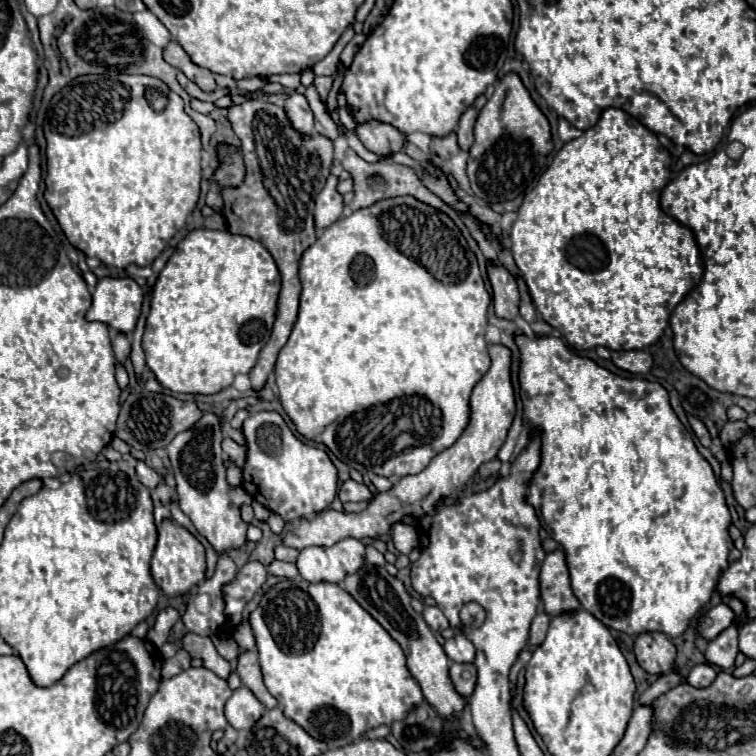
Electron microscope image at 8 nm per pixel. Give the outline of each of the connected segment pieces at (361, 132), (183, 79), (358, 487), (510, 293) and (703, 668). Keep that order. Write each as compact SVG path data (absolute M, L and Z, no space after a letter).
M355 120L355 128L357 138L363 142L363 146L381 156L389 152L399 152L405 144L405 138L397 128L379 120L367 120L367 122Z
M177 72L177 80L179 80L179 84L185 88L185 92L187 92L189 96L193 96L193 98L209 100L209 102L213 102L213 100L217 100L217 98L219 98L217 90L213 90L213 92L205 92L205 90L201 90L201 88L199 88L195 82L191 82L183 72Z
M347 480L341 490L339 490L339 500L341 502L361 502L361 500L371 500L371 492L365 484L359 484L355 480Z
M489 266L489 280L495 314L505 320L515 320L519 316L519 290L515 278L505 266Z
M697 664L697 666L689 672L687 682L689 682L691 686L695 686L695 688L705 688L705 686L709 686L709 684L715 680L715 676L717 676L717 670L715 670L711 664Z

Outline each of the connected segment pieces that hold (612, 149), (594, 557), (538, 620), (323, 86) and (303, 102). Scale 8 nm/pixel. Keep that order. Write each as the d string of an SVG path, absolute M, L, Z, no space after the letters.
M607 108L593 128L585 130L579 138L567 142L557 152L551 166L539 178L537 186L531 190L529 196L523 198L523 204L519 206L519 216L511 228L511 252L513 252L517 268L521 270L527 282L527 288L529 288L529 294L533 298L537 312L547 324L559 330L571 346L579 350L587 350L595 346L605 346L609 350L639 350L639 348L651 346L653 342L659 340L659 336L667 328L673 308L699 284L703 276L703 260L701 260L699 246L695 242L693 232L681 222L677 222L675 218L667 216L659 206L661 188L665 188L667 182L669 182L667 150L661 146L659 138L651 130L647 130L641 122L631 118L627 112L619 108Z
M517 336L515 342L517 342L519 350L521 350L519 384L521 384L521 400L523 400L523 406L525 406L525 418L527 418L525 422L527 422L529 428L531 428L531 426L539 426L539 430L543 430L541 466L539 466L539 470L535 472L535 476L533 476L533 480L531 480L527 502L533 504L535 510L537 510L537 506L539 506L539 516L541 516L541 520L547 520L547 528L553 532L551 538L557 540L557 542L565 548L565 554L567 554L567 566L569 566L569 574L571 574L571 584L573 584L573 592L575 592L577 600L579 600L581 606L583 606L587 612L591 612L597 620L603 620L603 624L605 624L607 628L613 628L613 630L619 630L619 632L625 632L625 634L663 632L663 634L667 634L667 638L677 638L677 636L681 636L681 634L687 630L687 626L689 626L689 622L693 620L693 616L695 616L695 614L697 614L697 612L699 612L699 610L711 600L711 594L713 594L715 588L717 588L717 580L719 580L719 576L721 576L721 574L727 570L727 566L729 566L729 562L727 562L727 554L729 554L729 550L731 550L731 546L733 546L731 536L729 536L731 514L729 514L729 508L727 508L727 502L725 502L725 494L723 494L723 490L721 490L721 486L719 486L719 482L717 482L717 478L715 478L715 474L713 474L711 464L709 464L709 462L699 454L699 450L695 448L691 434L683 428L681 420L679 420L677 414L673 412L673 408L671 408L671 404L669 404L669 394L667 394L667 390L665 390L661 384L657 384L657 382L649 382L649 380L645 380L645 378L623 378L623 376L617 376L617 374L613 374L613 372L601 368L599 364L595 364L595 362L589 360L589 358L575 356L573 352L569 352L569 350L565 348L565 344L563 344L559 338L553 338L553 336L549 336L549 338L537 338L537 340L531 340L531 338L527 338L527 336Z
M537 612L533 622L531 622L531 638L529 638L529 650L535 650L535 646L539 646L539 642L543 642L545 634L547 634L547 626L549 626L551 616L545 612Z
M325 76L315 78L315 88L317 88L319 96L321 96L321 102L323 102L323 106L325 106L325 112L327 112L327 114L331 114L331 112L329 112L329 108L327 108L327 94L329 94L331 84L333 84L333 78L325 78Z
M293 92L291 96L285 98L283 110L285 110L291 126L307 140L311 136L311 132L313 132L313 120L315 120L307 98L303 94L299 94L299 92Z

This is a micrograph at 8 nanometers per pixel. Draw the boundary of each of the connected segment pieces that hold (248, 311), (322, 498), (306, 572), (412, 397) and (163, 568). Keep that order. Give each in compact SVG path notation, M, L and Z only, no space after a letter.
M191 230L175 248L161 270L151 294L151 308L145 322L145 362L159 384L181 394L217 394L231 386L237 374L247 374L267 344L275 322L275 298L279 296L279 270L261 242L237 236L227 230Z
M257 412L243 422L243 434L247 440L247 462L243 466L243 488L269 510L277 512L285 522L303 516L315 516L319 510L325 510L337 496L337 468L327 456L325 450L307 446L301 442L287 426L287 422L277 412Z
M343 538L333 546L309 546L297 556L297 570L301 578L309 582L343 582L347 574L353 574L365 562L365 546L357 538Z
M395 196L379 200L367 208L355 210L349 218L339 218L325 230L321 230L315 244L311 244L299 262L299 280L303 286L299 316L291 330L287 344L281 348L275 364L275 376L279 386L279 400L285 414L293 420L299 434L309 440L325 444L341 462L355 470L373 470L379 476L403 478L417 474L447 446L455 444L459 434L467 426L469 418L469 396L473 386L489 370L489 354L485 342L487 308L491 302L485 282L481 278L477 258L463 238L457 224L441 210L419 202L413 196Z
M173 520L159 524L159 540L151 558L151 576L165 596L179 596L195 588L205 578L205 548L183 526Z

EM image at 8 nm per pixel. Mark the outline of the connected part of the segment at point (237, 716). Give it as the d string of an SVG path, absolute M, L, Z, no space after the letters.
M245 686L237 688L233 692L233 696L225 704L227 722L235 730L249 730L249 728L253 728L255 722L263 716L263 712L265 712L265 706Z

